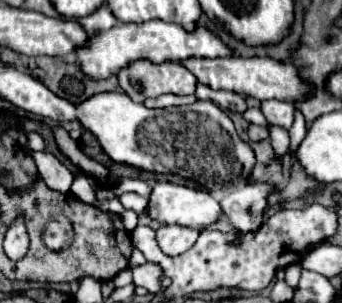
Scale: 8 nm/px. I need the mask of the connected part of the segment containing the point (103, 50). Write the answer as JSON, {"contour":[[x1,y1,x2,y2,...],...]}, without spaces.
{"contour":[[148,21,142,25,136,23,120,23,108,31,92,31,88,33,86,45,76,47,74,51,76,63,80,71,94,79,108,79,110,75,116,75,120,69,128,67,130,63,138,59,148,59,152,63,166,63,166,61,184,61,190,57,226,57,230,55,230,49,206,27,198,25,194,31,184,31,182,27,166,21]]}

